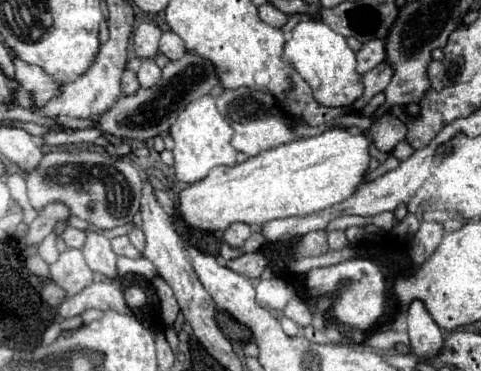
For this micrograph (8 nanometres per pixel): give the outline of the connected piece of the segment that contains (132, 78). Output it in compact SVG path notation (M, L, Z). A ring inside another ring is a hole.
M125 70L125 72L123 72L121 90L123 90L123 94L131 94L131 92L137 92L137 90L139 90L139 82L137 82L135 72L131 72L131 70Z

